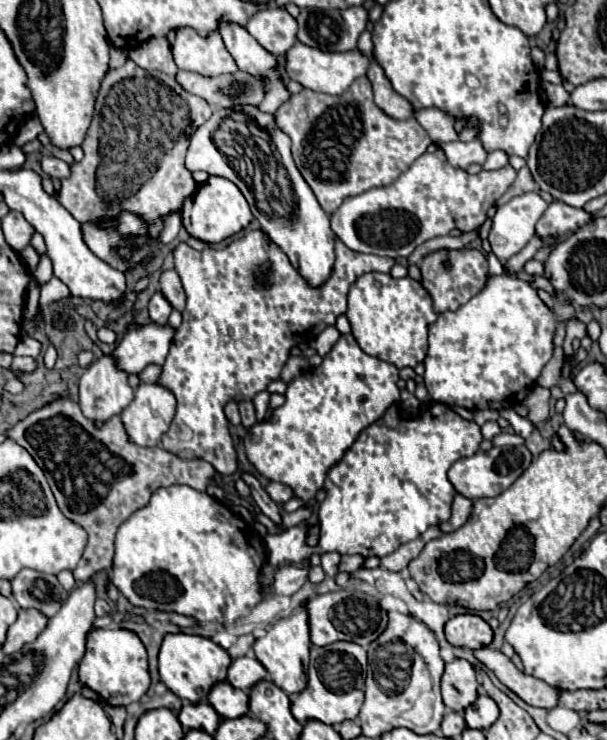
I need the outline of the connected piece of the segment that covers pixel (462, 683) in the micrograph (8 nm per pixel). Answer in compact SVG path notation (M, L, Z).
M455 659L445 665L445 673L441 677L441 695L443 703L457 713L477 699L477 677L471 663L465 659Z

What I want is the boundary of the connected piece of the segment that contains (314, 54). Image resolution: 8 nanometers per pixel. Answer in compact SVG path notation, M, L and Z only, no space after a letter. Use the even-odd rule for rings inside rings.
M295 41L293 47L285 53L285 71L289 79L301 83L307 89L329 95L341 95L357 77L367 73L367 67L369 67L369 59L357 49L349 53L325 53Z

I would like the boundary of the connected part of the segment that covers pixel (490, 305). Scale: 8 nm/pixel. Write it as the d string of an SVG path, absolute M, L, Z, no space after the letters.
M511 275L491 277L487 285L455 311L439 313L437 321L429 327L429 351L423 361L425 365L425 385L429 397L439 403L453 407L475 409L507 409L523 403L523 399L533 391L535 379L553 355L553 335L557 319L555 313L539 299L537 289L527 281Z

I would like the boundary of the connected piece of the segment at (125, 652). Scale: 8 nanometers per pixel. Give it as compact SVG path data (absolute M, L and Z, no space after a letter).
M91 629L87 635L87 651L79 661L79 679L97 691L109 705L129 705L139 701L151 683L147 671L147 651L129 629Z

